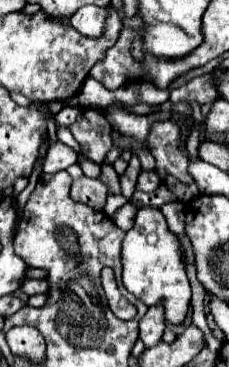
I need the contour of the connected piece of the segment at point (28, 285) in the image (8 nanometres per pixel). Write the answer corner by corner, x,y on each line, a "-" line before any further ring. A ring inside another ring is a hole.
23,280
21,290
23,290
25,294
29,294
29,296
33,296
33,294
45,294
47,282
45,282
45,280

